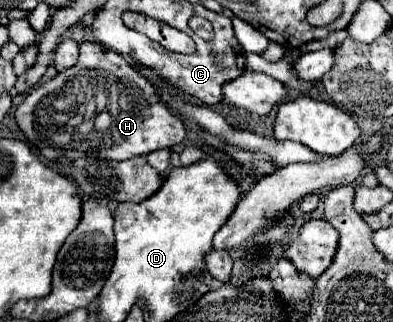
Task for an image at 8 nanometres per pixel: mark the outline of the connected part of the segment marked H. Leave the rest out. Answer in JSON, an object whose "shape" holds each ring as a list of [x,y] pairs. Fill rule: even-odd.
{"shape":[[[84,41],[84,67],[78,63],[60,71],[54,79],[38,85],[16,109],[16,123],[22,133],[34,143],[40,155],[48,161],[54,159],[80,159],[100,157],[124,161],[136,155],[148,155],[158,149],[178,145],[184,137],[184,123],[158,99],[156,91],[120,53],[110,51],[104,45]]]}

